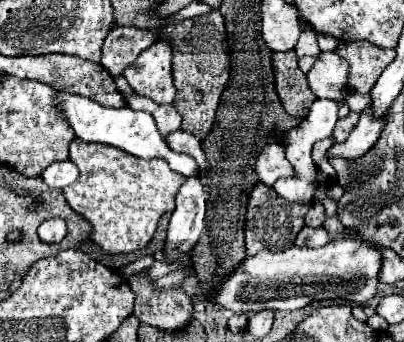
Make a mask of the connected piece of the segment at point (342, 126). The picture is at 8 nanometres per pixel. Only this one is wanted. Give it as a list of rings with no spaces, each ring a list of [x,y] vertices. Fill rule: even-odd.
[[[349,111],[349,115],[347,115],[345,119],[339,119],[339,121],[337,121],[337,125],[335,125],[335,131],[333,131],[333,139],[335,139],[337,143],[343,143],[343,141],[347,141],[347,137],[349,137],[351,129],[357,125],[357,121],[359,121],[359,113],[355,113],[355,111]]]

